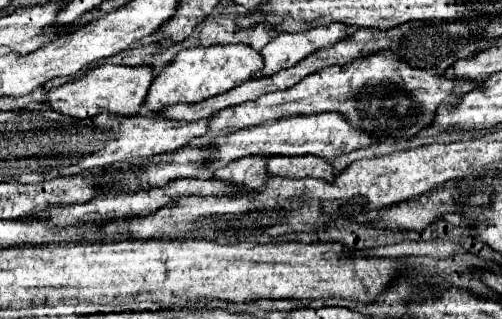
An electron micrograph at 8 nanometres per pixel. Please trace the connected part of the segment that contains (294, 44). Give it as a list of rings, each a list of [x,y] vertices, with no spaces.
[[[330,23],[326,27],[314,27],[300,33],[280,33],[260,51],[260,55],[264,57],[264,69],[256,73],[256,77],[272,75],[284,67],[292,67],[312,51],[332,47],[332,43],[338,43],[346,37],[348,27],[342,23]]]

